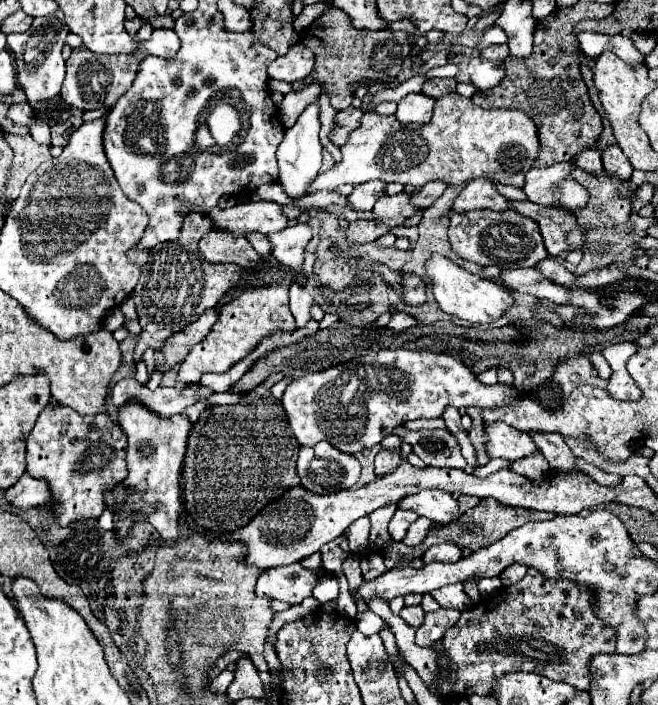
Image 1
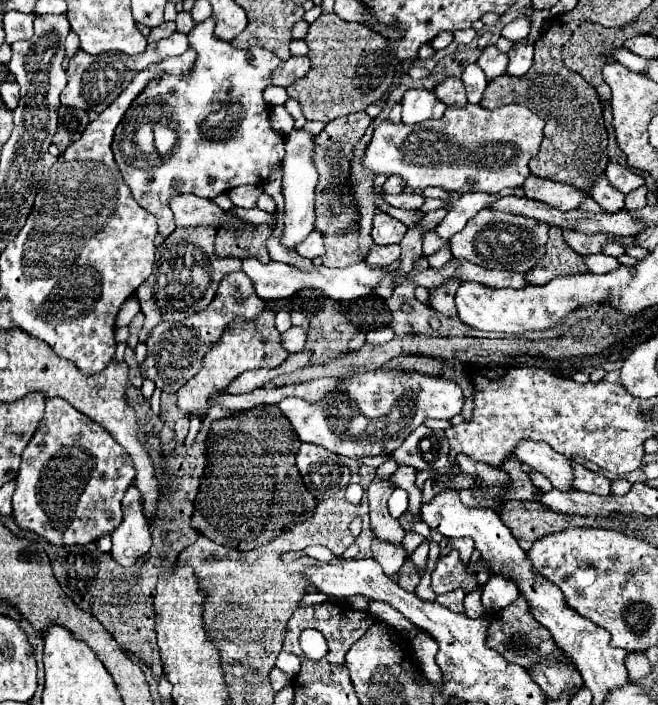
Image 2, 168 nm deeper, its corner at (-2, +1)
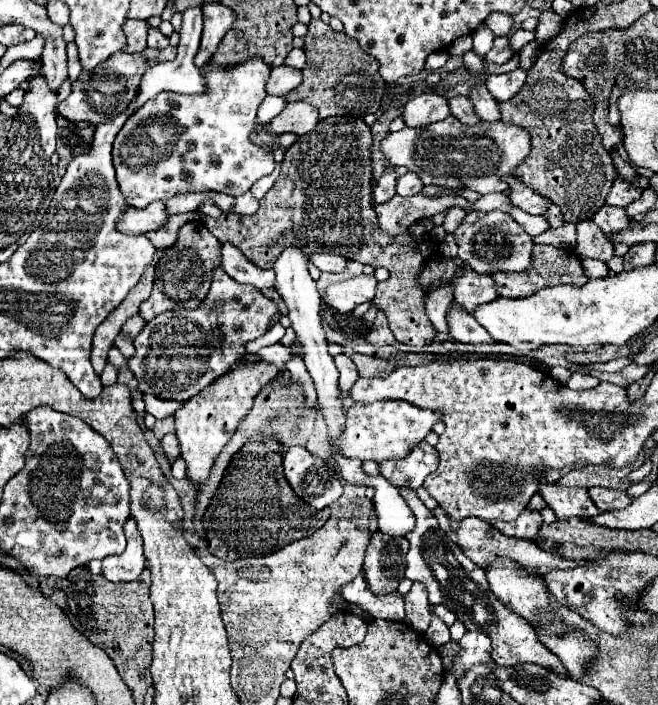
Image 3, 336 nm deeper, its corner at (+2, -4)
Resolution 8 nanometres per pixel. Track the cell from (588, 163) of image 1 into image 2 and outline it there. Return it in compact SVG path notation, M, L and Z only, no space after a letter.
M600 176L600 180L596 180L590 196L600 204L600 208L604 212L620 212L624 208L624 194L616 188L612 188L606 180L606 176Z

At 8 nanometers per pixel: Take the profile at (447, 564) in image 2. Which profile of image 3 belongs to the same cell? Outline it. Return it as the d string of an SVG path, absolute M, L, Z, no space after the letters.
M402 487L400 493L404 495L408 507L414 513L416 525L414 529L406 535L410 541L410 551L406 555L406 577L412 581L420 581L428 589L428 599L432 605L446 605L456 613L460 621L464 621L468 631L484 631L492 639L492 659L496 659L498 665L502 667L514 667L520 663L536 663L540 667L550 669L558 677L566 675L566 669L562 661L550 653L534 635L532 627L524 623L518 615L514 615L500 599L490 591L488 579L482 567L472 563L456 543L452 543L438 527L436 517L432 511L424 507L424 503L416 497L414 489Z

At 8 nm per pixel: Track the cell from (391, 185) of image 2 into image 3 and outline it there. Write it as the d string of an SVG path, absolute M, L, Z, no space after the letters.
M406 173L406 175L398 177L396 193L398 193L398 195L402 195L402 197L406 197L406 195L416 195L416 193L420 193L420 189L422 189L422 187L424 187L424 185L420 183L418 175Z

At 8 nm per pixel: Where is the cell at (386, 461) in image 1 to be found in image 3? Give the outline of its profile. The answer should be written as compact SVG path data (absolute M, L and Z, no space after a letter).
M382 531L372 535L364 557L364 573L372 593L396 591L398 581L404 577L406 553L408 541L404 537L392 537Z

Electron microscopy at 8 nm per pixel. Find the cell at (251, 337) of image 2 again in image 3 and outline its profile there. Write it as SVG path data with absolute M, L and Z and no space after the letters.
M246 361L236 363L228 373L224 373L220 379L212 381L208 387L204 387L196 397L188 399L176 413L176 437L182 449L182 457L188 465L188 477L192 483L200 485L206 481L216 455L222 451L222 447L230 441L230 435L236 431L240 419L248 413L252 407L252 401L256 393L274 377L278 375L278 369L272 363L266 361Z

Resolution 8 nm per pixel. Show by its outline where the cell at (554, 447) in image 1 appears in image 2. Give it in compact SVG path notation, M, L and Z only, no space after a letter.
M572 462L572 468L574 468L574 488L576 490L592 492L592 494L598 494L598 496L608 496L612 492L610 480L606 476L590 472L576 462Z

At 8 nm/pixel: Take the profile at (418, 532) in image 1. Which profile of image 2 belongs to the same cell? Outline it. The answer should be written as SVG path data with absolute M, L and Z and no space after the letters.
M424 540L424 542L418 546L418 550L412 554L412 562L414 562L414 566L416 566L420 572L426 570L426 566L428 566L428 542L426 542L426 540Z

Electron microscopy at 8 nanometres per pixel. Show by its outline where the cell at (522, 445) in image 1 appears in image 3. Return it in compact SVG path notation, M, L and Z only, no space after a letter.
M542 483L540 495L554 509L556 517L592 517L598 515L600 509L588 497L588 489L584 487L562 487L560 483Z

